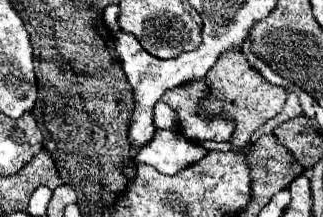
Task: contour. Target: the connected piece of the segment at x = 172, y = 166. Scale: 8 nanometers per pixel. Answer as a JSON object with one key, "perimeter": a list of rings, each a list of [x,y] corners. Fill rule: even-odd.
{"perimeter":[[[158,129],[154,137],[138,151],[136,163],[138,165],[146,163],[162,171],[164,175],[172,175],[200,161],[204,155],[206,151],[202,147],[194,145],[190,139],[186,139],[178,131]]]}

